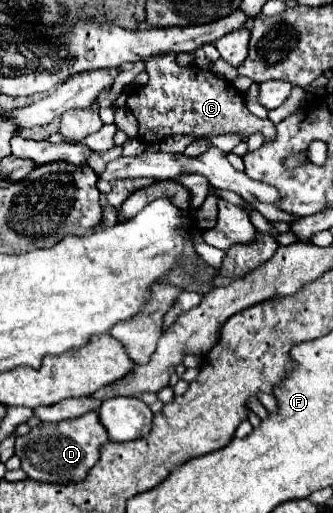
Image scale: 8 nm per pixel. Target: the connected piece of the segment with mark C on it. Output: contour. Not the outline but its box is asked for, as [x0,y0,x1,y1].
[128,54,274,144]

